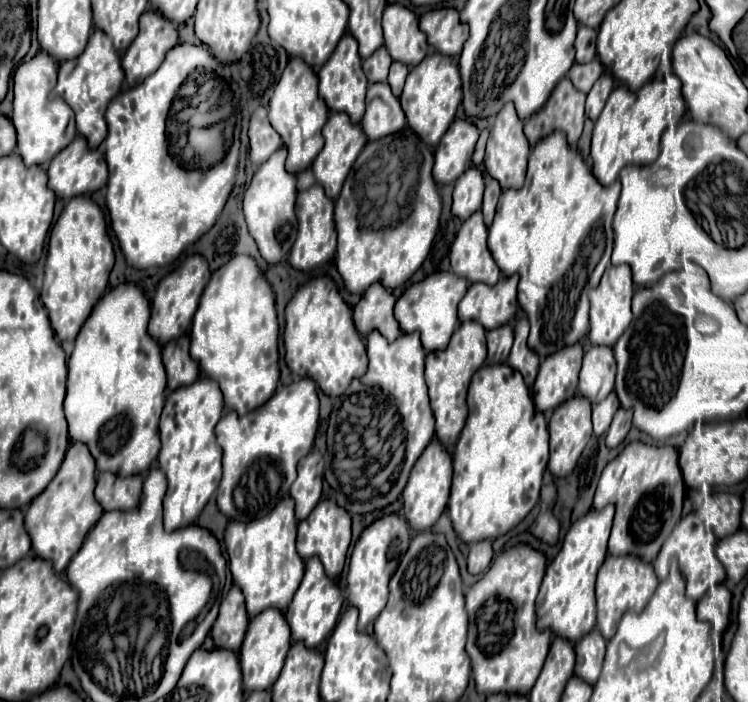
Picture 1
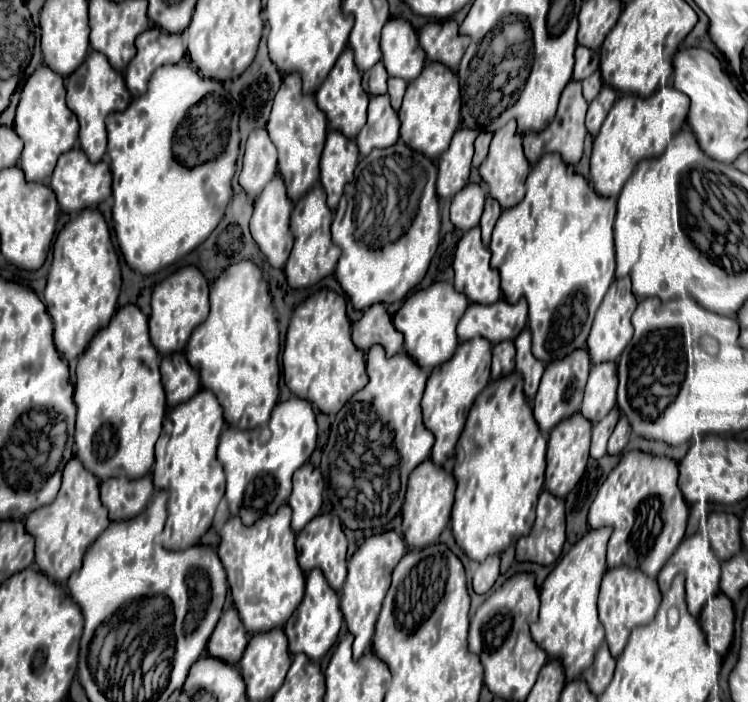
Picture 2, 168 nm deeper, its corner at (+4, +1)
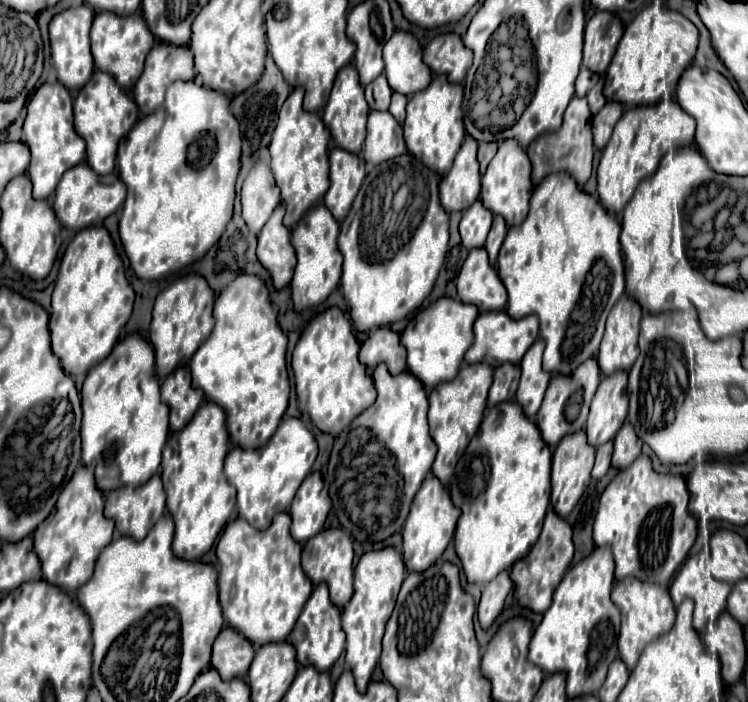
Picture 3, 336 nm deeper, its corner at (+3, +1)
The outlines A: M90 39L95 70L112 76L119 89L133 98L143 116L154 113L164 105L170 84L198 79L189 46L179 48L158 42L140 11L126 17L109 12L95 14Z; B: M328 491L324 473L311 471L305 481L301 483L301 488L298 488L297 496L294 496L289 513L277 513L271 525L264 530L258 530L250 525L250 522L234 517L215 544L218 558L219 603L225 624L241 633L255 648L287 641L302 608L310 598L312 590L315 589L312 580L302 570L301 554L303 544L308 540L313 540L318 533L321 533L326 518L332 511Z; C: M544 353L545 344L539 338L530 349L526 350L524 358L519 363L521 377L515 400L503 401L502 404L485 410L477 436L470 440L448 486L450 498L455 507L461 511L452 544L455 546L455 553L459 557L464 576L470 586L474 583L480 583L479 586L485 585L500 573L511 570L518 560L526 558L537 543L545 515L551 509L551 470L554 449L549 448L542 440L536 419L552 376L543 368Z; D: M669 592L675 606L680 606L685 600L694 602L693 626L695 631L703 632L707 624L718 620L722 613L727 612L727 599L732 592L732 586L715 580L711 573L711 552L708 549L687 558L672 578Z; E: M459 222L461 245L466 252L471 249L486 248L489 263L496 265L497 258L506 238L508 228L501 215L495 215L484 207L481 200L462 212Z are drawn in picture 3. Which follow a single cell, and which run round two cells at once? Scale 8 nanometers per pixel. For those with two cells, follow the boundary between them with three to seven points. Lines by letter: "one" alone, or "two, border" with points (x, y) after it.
A: two, border (158, 42), (145, 56), (143, 70), (130, 94)
B: two, border (289, 513), (289, 534), (302, 544)
C: two, border (516, 399), (522, 412), (536, 424)
D: one
E: two, border (494, 216), (487, 233), (485, 247)

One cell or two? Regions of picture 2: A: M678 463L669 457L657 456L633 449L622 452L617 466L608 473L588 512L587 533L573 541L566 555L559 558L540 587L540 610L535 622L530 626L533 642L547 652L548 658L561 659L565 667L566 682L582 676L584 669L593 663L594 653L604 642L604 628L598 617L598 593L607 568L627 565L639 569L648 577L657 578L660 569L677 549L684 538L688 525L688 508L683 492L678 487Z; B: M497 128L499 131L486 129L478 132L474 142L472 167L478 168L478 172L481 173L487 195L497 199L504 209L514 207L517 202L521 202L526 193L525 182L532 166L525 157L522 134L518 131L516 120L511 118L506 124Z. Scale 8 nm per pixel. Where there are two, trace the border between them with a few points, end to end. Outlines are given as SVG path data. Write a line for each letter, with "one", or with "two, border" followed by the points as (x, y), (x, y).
A: two, border (590, 529), (604, 525), (612, 529), (605, 546), (605, 562), (608, 567)
B: two, border (492, 131), (487, 153), (478, 168)

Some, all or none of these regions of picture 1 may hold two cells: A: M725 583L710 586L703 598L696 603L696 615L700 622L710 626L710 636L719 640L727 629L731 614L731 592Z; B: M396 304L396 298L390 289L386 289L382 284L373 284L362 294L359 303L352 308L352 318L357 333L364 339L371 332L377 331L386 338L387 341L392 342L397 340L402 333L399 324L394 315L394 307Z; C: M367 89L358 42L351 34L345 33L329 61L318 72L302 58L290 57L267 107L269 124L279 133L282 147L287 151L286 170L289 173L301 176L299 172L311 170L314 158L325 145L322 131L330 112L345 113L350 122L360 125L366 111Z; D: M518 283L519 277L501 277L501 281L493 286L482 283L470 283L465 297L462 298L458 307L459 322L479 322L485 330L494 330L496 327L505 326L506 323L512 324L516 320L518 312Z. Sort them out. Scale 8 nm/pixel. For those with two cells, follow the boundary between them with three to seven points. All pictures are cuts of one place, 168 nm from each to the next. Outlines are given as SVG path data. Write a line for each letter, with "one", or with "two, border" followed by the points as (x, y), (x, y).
A: one
B: one
C: two, border (317, 72), (317, 92), (330, 111)
D: one

